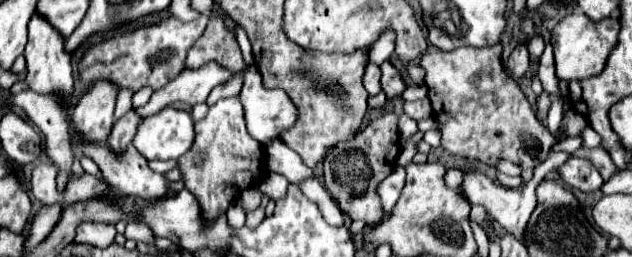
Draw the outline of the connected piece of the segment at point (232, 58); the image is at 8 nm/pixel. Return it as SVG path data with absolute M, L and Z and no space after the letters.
M217 18L209 20L203 36L187 52L187 68L205 66L207 62L215 62L227 70L233 70L233 74L239 74L247 68L237 40Z

